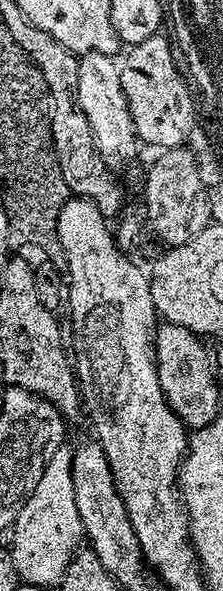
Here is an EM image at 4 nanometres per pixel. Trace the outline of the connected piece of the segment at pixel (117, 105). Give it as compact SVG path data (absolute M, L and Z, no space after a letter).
M97 51L79 56L79 62L76 105L80 107L89 122L93 131L93 141L102 159L109 168L116 169L119 163L135 157L136 145L138 146L130 106L127 105L126 94L122 91L119 76L121 64L113 56Z

